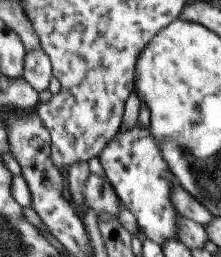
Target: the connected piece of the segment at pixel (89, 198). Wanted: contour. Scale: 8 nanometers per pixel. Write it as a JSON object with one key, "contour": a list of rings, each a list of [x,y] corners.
{"contour":[[[88,173],[84,181],[83,202],[85,210],[95,210],[96,216],[108,212],[115,215],[117,219],[119,200],[109,181],[90,173]]]}

